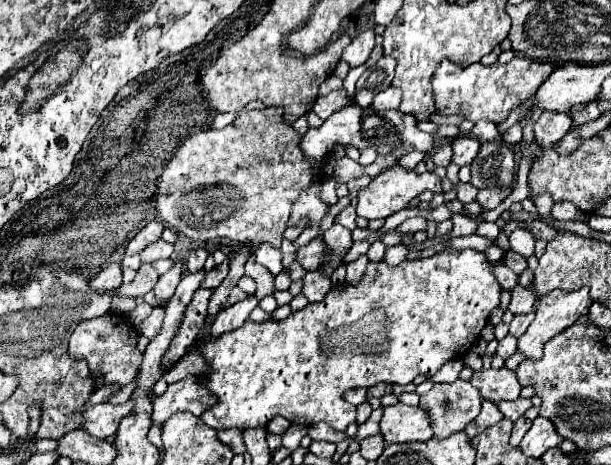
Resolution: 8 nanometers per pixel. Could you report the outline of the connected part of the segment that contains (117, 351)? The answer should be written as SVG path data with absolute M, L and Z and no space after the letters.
M106 314L98 316L94 320L84 320L80 326L76 326L74 334L68 342L68 354L76 360L86 360L90 366L90 372L102 378L102 384L128 384L142 364L142 352L136 348L138 332L126 322L126 316L120 314Z

